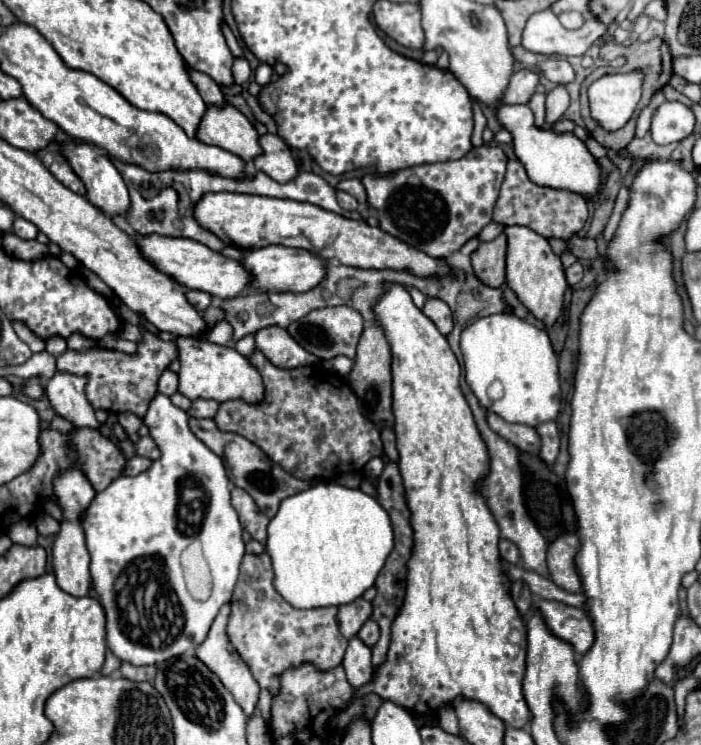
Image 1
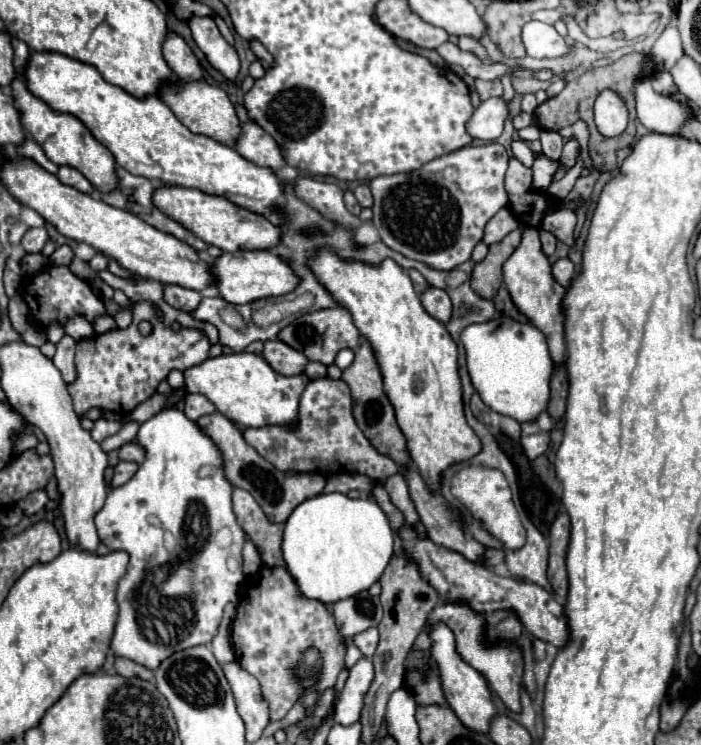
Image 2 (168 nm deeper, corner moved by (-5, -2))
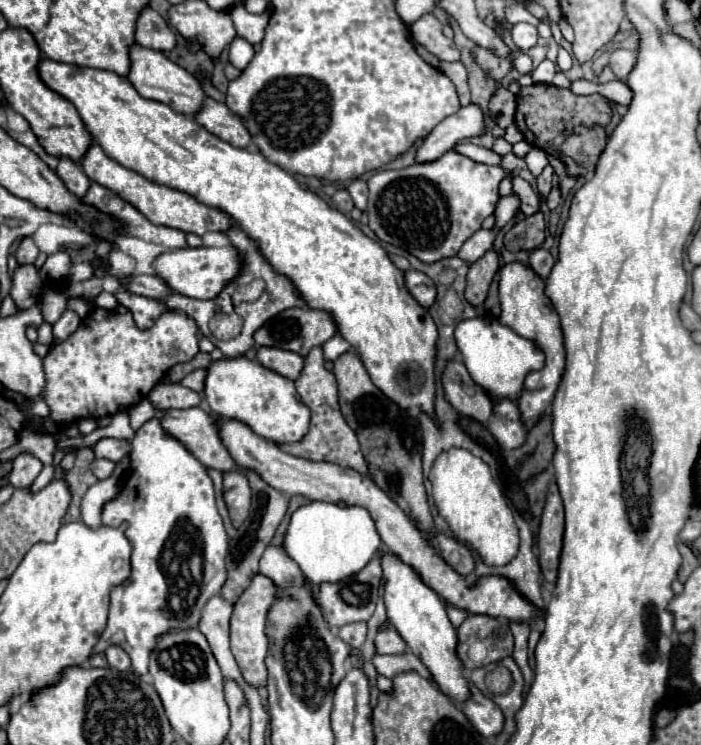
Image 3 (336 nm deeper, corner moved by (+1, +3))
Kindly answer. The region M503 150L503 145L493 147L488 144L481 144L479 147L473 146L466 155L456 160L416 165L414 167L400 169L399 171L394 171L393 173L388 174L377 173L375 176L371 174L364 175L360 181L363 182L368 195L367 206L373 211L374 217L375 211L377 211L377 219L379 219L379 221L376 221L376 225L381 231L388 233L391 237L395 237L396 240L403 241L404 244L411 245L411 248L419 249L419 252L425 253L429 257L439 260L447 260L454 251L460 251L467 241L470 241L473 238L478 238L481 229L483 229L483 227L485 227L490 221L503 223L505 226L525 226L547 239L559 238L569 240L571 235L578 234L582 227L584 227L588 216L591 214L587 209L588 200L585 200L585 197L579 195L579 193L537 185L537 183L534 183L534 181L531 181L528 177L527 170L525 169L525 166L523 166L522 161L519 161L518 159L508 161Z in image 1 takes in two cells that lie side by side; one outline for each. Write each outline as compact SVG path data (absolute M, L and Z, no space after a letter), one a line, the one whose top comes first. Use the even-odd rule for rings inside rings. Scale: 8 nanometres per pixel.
M481 144L479 147L473 146L466 155L456 160L416 165L388 174L364 175L360 181L368 195L367 206L374 217L377 211L379 221L376 221L376 225L384 233L429 257L447 260L454 251L460 251L467 241L478 238L481 229L492 221L508 163L503 150L503 145L493 147Z
M513 159L507 163L492 221L505 226L525 226L547 239L569 240L571 235L579 233L591 214L587 203L588 200L579 193L537 185L528 177L522 161Z

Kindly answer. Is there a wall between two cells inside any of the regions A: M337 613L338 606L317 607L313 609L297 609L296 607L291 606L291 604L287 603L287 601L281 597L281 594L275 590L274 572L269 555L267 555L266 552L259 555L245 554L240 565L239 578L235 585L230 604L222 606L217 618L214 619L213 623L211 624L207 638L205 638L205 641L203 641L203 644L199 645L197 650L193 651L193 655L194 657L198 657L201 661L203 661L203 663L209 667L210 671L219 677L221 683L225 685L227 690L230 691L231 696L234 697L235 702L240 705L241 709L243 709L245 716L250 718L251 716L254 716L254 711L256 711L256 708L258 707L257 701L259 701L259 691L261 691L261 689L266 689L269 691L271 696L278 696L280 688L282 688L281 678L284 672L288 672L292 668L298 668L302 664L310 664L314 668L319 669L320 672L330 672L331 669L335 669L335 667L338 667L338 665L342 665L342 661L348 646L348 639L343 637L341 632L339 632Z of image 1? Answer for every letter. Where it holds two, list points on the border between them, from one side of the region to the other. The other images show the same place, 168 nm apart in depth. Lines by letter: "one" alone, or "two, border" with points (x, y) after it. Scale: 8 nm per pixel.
A: two, border (230, 604), (225, 627), (227, 639), (261, 688)

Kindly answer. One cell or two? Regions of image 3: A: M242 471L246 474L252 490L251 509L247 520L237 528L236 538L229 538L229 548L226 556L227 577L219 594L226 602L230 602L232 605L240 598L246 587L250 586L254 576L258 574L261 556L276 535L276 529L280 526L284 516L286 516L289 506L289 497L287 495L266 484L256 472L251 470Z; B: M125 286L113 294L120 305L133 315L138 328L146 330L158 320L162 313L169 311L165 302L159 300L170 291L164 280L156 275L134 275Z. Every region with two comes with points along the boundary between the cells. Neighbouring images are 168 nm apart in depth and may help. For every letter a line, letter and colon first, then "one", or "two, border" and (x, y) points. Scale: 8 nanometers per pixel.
A: one
B: two, border (122, 287), (132, 293), (158, 299)

